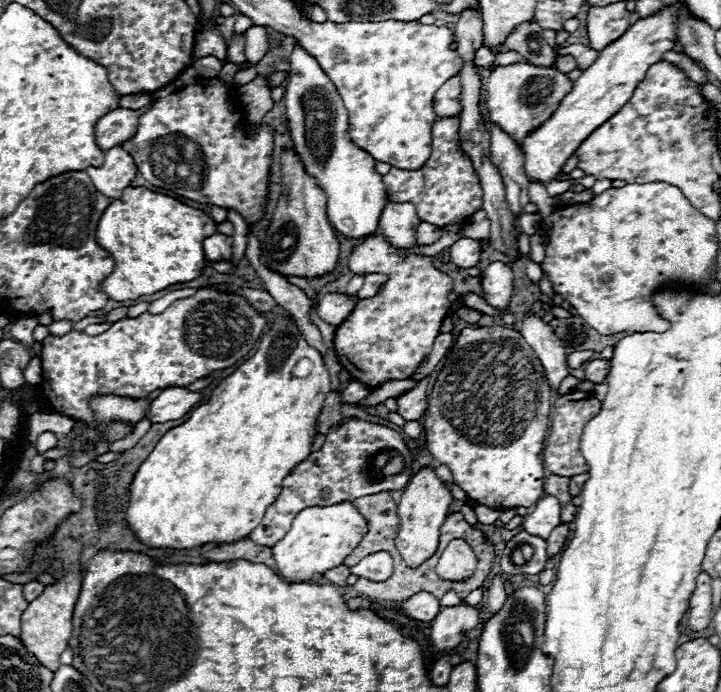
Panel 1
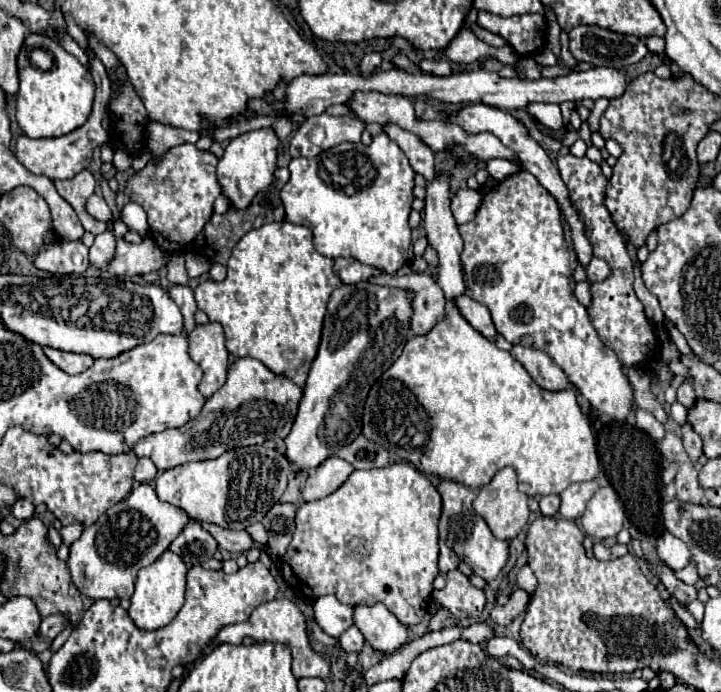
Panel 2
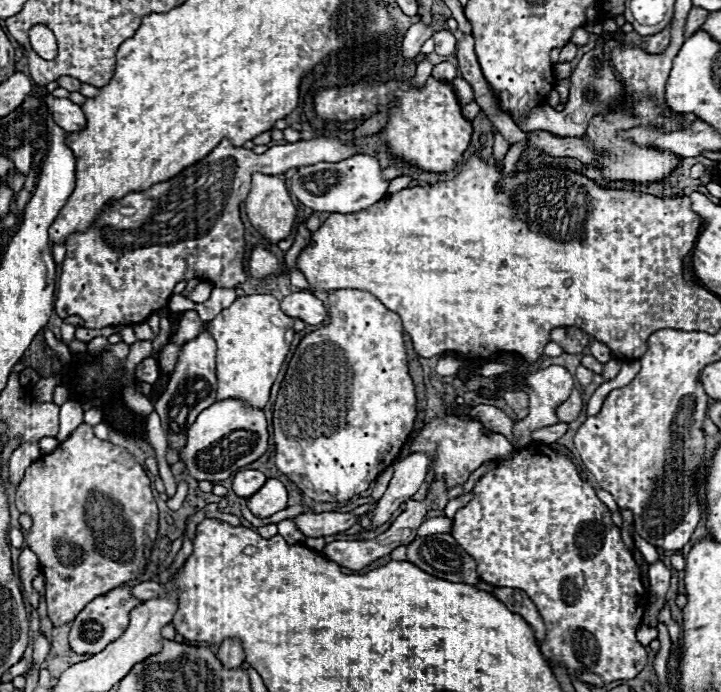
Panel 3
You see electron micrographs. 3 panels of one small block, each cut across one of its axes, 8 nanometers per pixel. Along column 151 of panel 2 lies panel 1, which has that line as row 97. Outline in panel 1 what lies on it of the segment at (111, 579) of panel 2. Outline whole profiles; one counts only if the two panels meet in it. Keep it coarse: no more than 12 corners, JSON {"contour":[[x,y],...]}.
{"contour":[[498,66],[484,110],[520,146],[572,80],[556,66]]}

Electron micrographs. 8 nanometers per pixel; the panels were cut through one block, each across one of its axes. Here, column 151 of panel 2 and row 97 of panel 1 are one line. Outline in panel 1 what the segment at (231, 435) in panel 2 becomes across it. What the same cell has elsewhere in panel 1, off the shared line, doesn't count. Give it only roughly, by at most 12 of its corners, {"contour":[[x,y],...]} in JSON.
{"contour":[[460,78],[436,92],[436,116],[460,116]]}

